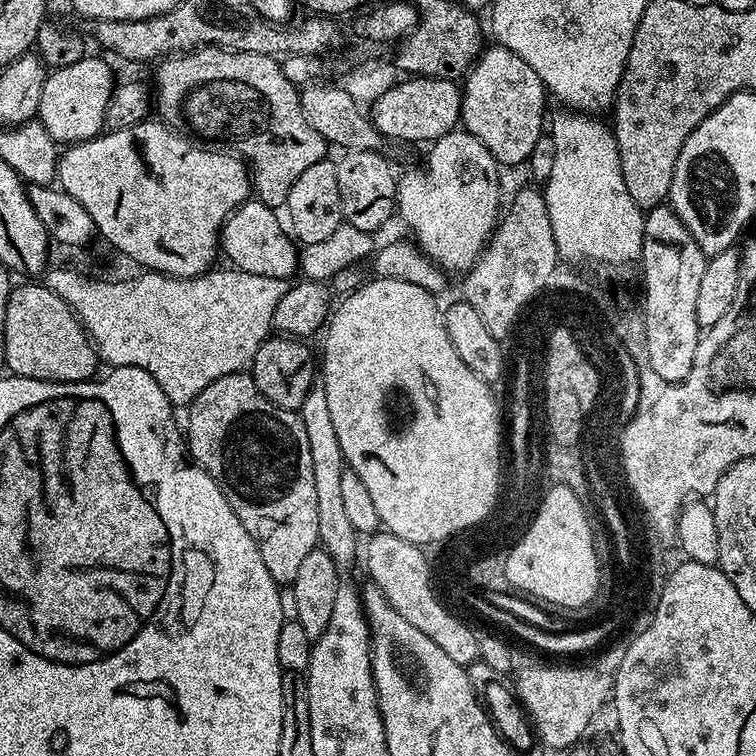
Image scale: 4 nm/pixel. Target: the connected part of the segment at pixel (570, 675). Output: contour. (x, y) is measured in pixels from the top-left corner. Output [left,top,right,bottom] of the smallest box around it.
[514,664,612,749]

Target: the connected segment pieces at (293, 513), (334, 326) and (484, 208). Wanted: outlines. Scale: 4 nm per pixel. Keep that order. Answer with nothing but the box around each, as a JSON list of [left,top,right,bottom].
[[186,371,320,586],[322,278,502,546],[396,130,500,274]]

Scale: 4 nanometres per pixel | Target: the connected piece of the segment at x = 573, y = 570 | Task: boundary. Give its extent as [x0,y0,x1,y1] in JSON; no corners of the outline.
[503,486,602,609]

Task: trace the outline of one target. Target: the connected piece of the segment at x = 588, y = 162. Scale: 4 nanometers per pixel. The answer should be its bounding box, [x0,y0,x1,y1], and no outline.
[542,110,645,265]

